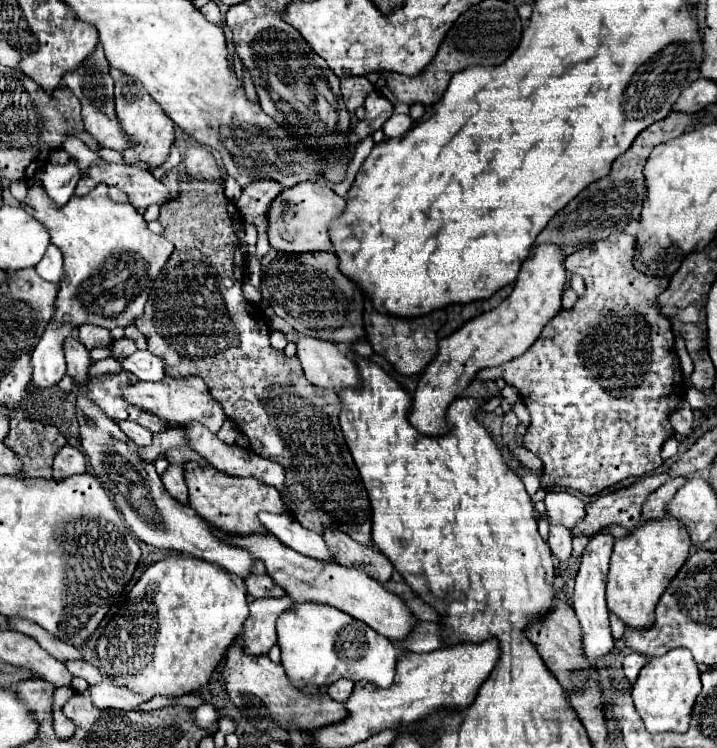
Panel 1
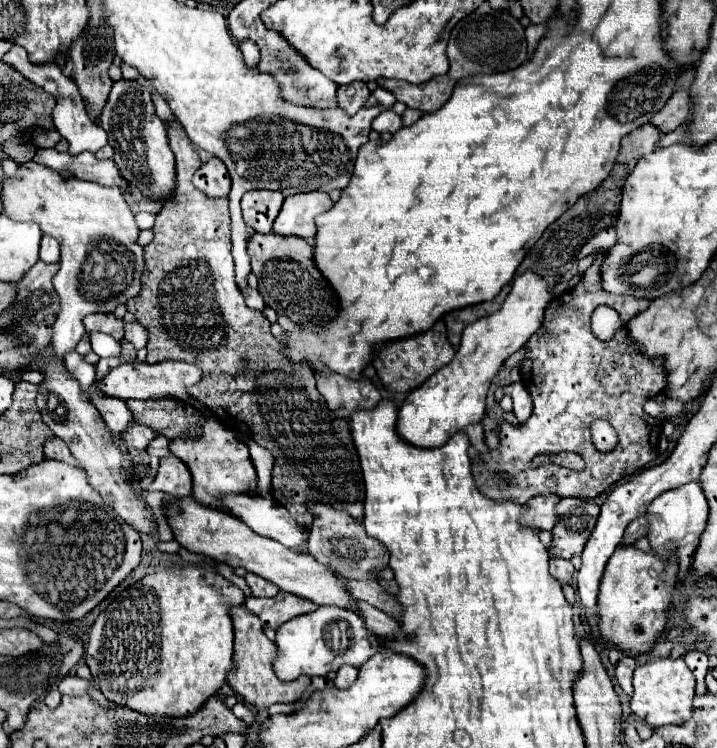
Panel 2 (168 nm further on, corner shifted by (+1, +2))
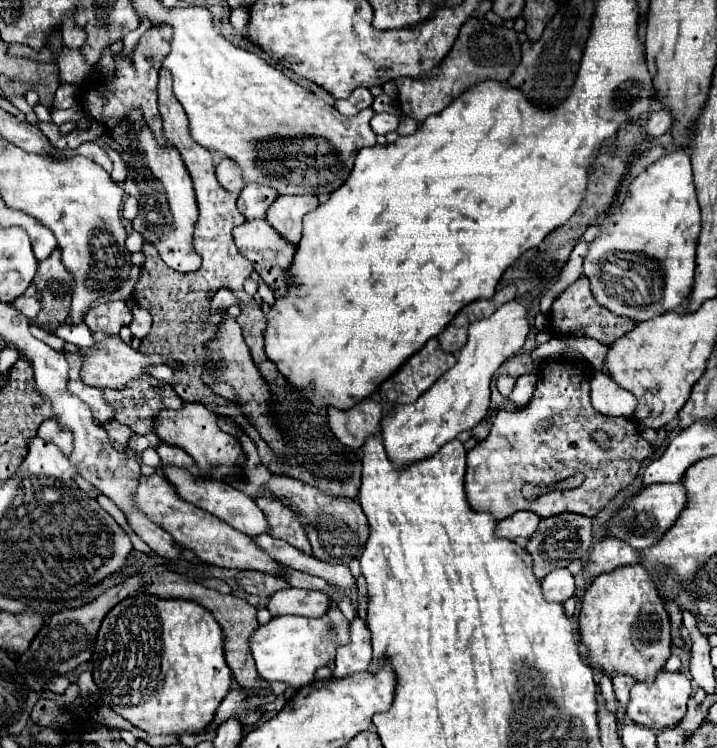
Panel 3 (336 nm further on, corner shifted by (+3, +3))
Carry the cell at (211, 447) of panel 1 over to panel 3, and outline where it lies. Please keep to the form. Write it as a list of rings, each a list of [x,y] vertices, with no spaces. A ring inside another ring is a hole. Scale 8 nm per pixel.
[[[148,374],[130,382],[124,390],[104,390],[104,398],[116,410],[116,420],[130,426],[136,434],[154,432],[154,420],[162,410],[180,410],[184,404],[170,384],[164,384]]]

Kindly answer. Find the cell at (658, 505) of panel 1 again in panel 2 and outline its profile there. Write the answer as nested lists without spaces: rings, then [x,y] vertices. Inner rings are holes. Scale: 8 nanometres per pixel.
[[[638,517],[634,519],[628,527],[626,527],[626,533],[624,533],[624,539],[622,539],[622,545],[634,545],[640,537],[646,535],[646,519]]]

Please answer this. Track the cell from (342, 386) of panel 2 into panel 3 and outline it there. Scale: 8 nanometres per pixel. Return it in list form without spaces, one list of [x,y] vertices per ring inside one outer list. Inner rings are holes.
[[[364,398],[362,402],[354,404],[348,410],[340,410],[334,406],[328,406],[328,424],[330,430],[336,434],[336,438],[358,452],[364,444],[364,438],[368,434],[380,432],[380,418],[382,408],[374,398]]]

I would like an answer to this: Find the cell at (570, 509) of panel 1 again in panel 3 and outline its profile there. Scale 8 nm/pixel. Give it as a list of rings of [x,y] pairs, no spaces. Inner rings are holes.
[[[520,510],[504,520],[500,520],[496,528],[496,536],[502,538],[518,538],[518,536],[532,536],[540,524],[540,516],[532,510]]]

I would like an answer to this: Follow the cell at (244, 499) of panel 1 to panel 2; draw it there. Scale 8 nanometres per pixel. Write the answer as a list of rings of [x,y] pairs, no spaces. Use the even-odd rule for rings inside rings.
[[[200,417],[200,427],[202,427],[202,435],[194,435],[190,433],[188,437],[182,435],[174,441],[170,441],[170,453],[180,457],[194,479],[194,491],[192,497],[212,509],[220,509],[226,511],[222,507],[220,495],[224,493],[256,493],[256,469],[250,461],[250,453],[248,447],[244,443],[238,443],[236,435],[226,429],[224,425],[220,425],[218,421],[210,419],[210,417]]]

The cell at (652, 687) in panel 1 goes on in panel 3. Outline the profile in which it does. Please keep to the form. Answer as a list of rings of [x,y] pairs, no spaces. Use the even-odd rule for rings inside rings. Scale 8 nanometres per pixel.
[[[660,670],[660,674],[656,676],[656,680],[652,684],[636,682],[632,686],[626,714],[630,716],[632,722],[636,722],[640,726],[648,726],[648,728],[656,728],[656,730],[670,728],[670,726],[676,726],[684,718],[686,702],[688,702],[690,694],[692,694],[692,686],[690,686],[688,674],[684,674],[682,670],[678,670],[678,672]]]

